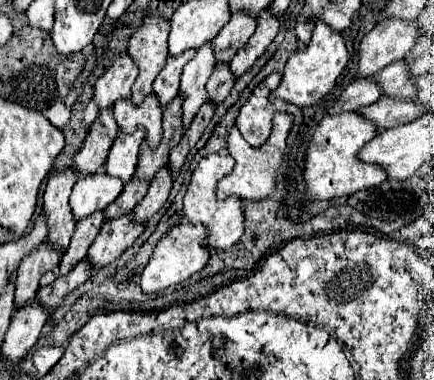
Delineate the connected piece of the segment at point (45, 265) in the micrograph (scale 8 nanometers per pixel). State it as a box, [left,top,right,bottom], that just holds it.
[16,243,62,309]

